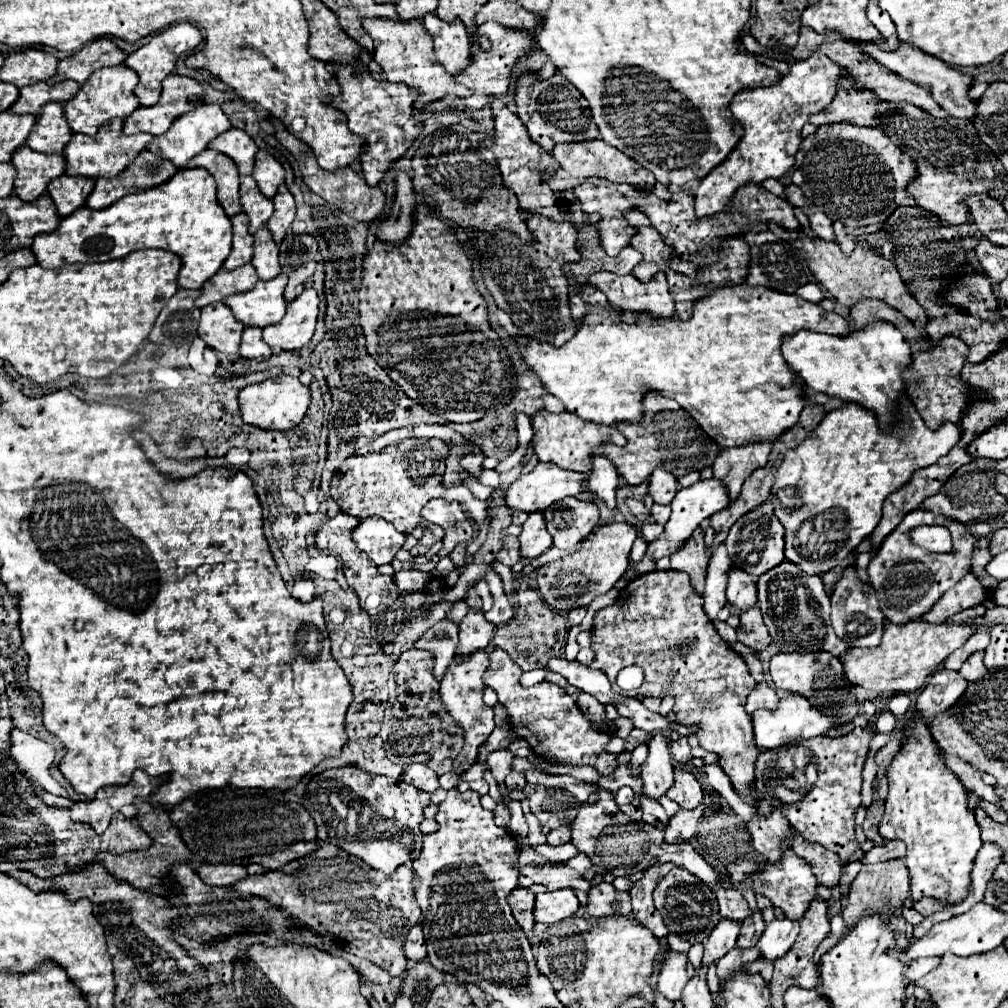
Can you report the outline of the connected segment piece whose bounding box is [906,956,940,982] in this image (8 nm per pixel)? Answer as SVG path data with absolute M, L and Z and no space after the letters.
M934 956L934 958L918 958L918 960L914 960L914 962L906 968L906 978L908 978L910 982L914 982L914 980L922 978L924 974L928 974L930 970L934 970L938 964L940 964L940 958L938 958L938 956Z

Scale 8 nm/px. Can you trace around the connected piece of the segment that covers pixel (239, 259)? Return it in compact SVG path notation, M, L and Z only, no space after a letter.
M244 212L236 214L232 218L232 226L234 226L234 244L230 256L224 262L224 268L228 270L234 270L242 264L250 264L254 256L254 236L248 232L248 216Z

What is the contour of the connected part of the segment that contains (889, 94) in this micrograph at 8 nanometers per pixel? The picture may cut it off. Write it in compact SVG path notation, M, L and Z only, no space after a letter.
M804 26L804 28L800 30L800 40L798 40L796 48L792 48L792 50L782 50L782 52L786 52L786 56L790 56L790 58L800 60L800 58L806 58L806 56L808 56L810 52L814 52L814 50L820 50L820 52L826 54L832 62L836 62L836 64L842 68L842 72L848 74L848 76L854 80L854 86L856 86L856 88L868 88L868 90L872 90L880 100L890 100L890 102L896 102L896 104L898 104L898 102L908 102L908 104L914 104L914 106L926 110L928 114L932 114L932 116L936 116L936 118L946 118L946 116L948 116L948 112L946 112L944 108L940 108L940 106L932 100L928 88L922 88L922 86L918 86L918 84L914 84L914 82L908 82L908 80L904 80L904 78L900 78L900 76L888 72L884 66L880 66L878 62L874 62L868 54L860 52L860 50L858 50L854 44L850 44L848 40L844 42L844 40L830 38L828 32L826 32L826 34L816 34L812 28L806 28L806 26Z

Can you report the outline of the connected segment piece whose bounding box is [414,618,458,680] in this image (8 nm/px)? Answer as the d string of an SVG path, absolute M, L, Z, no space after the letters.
M444 618L428 628L428 632L424 632L424 636L414 646L434 654L434 676L440 680L456 652L458 626L452 620Z

